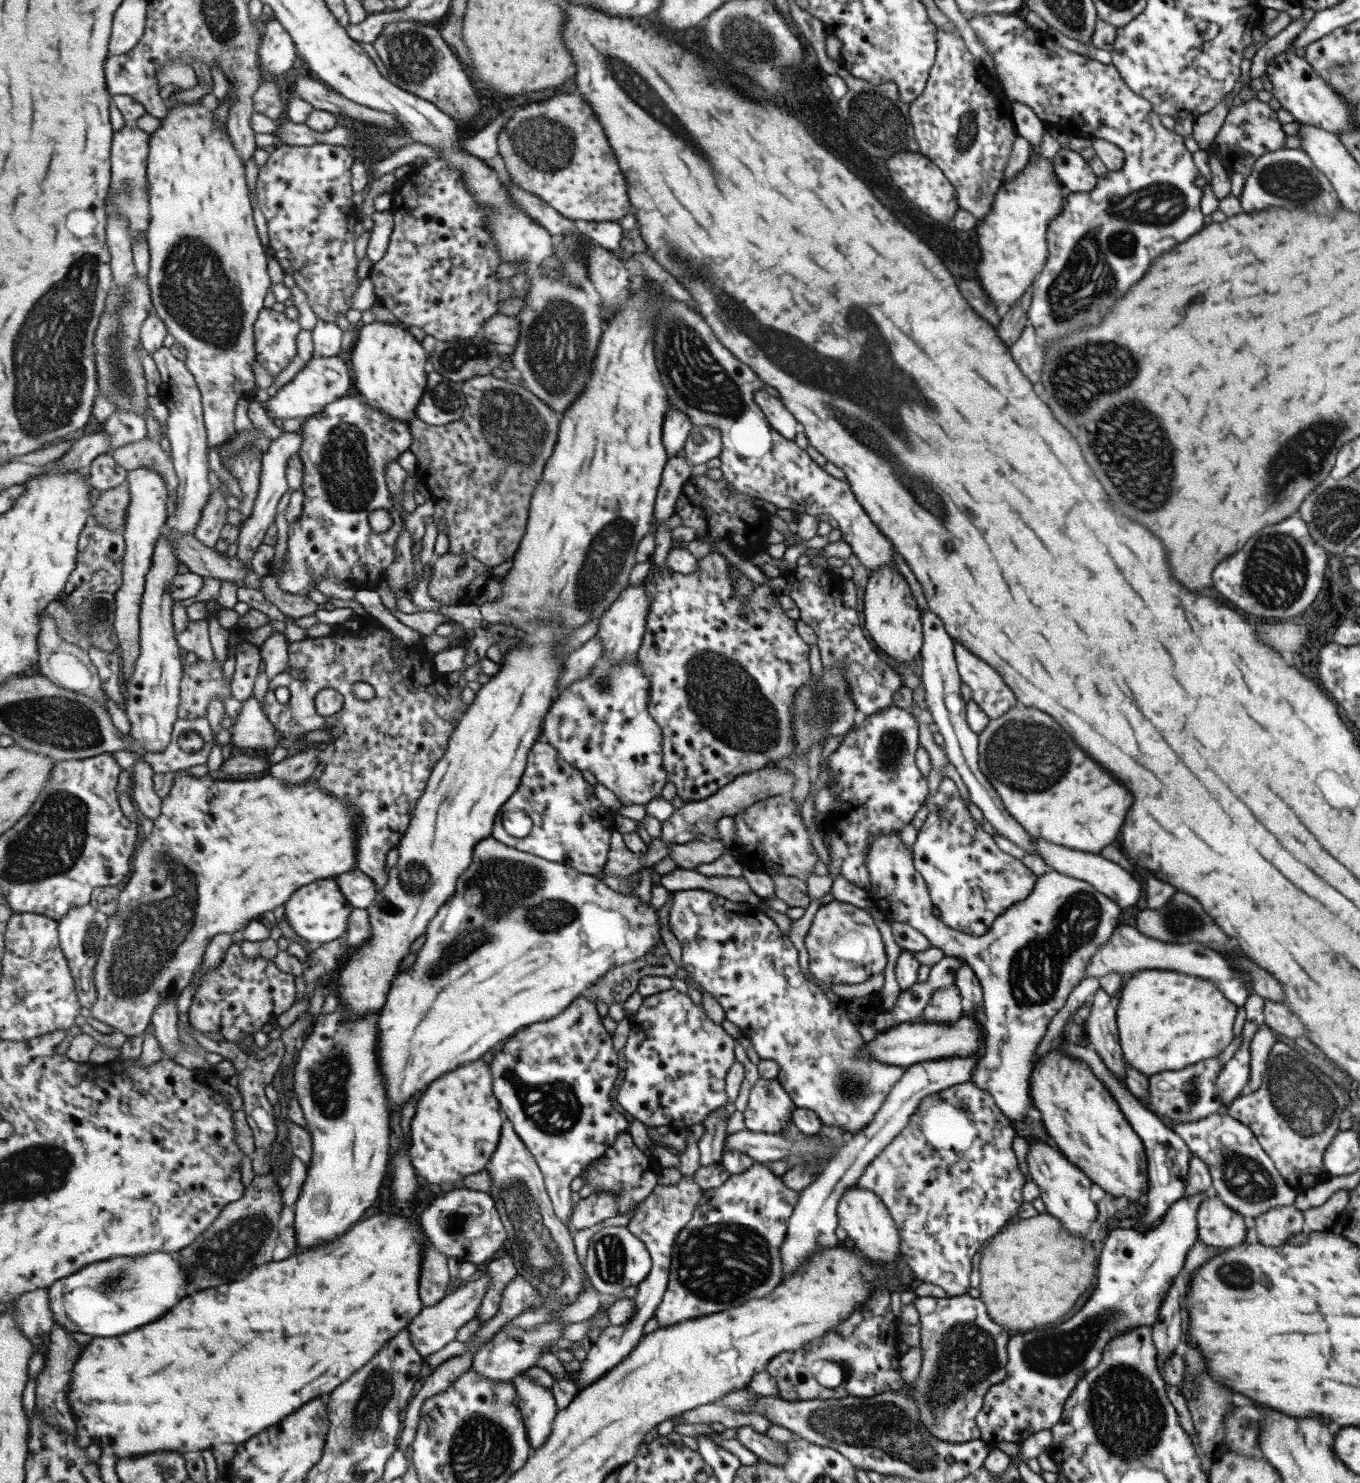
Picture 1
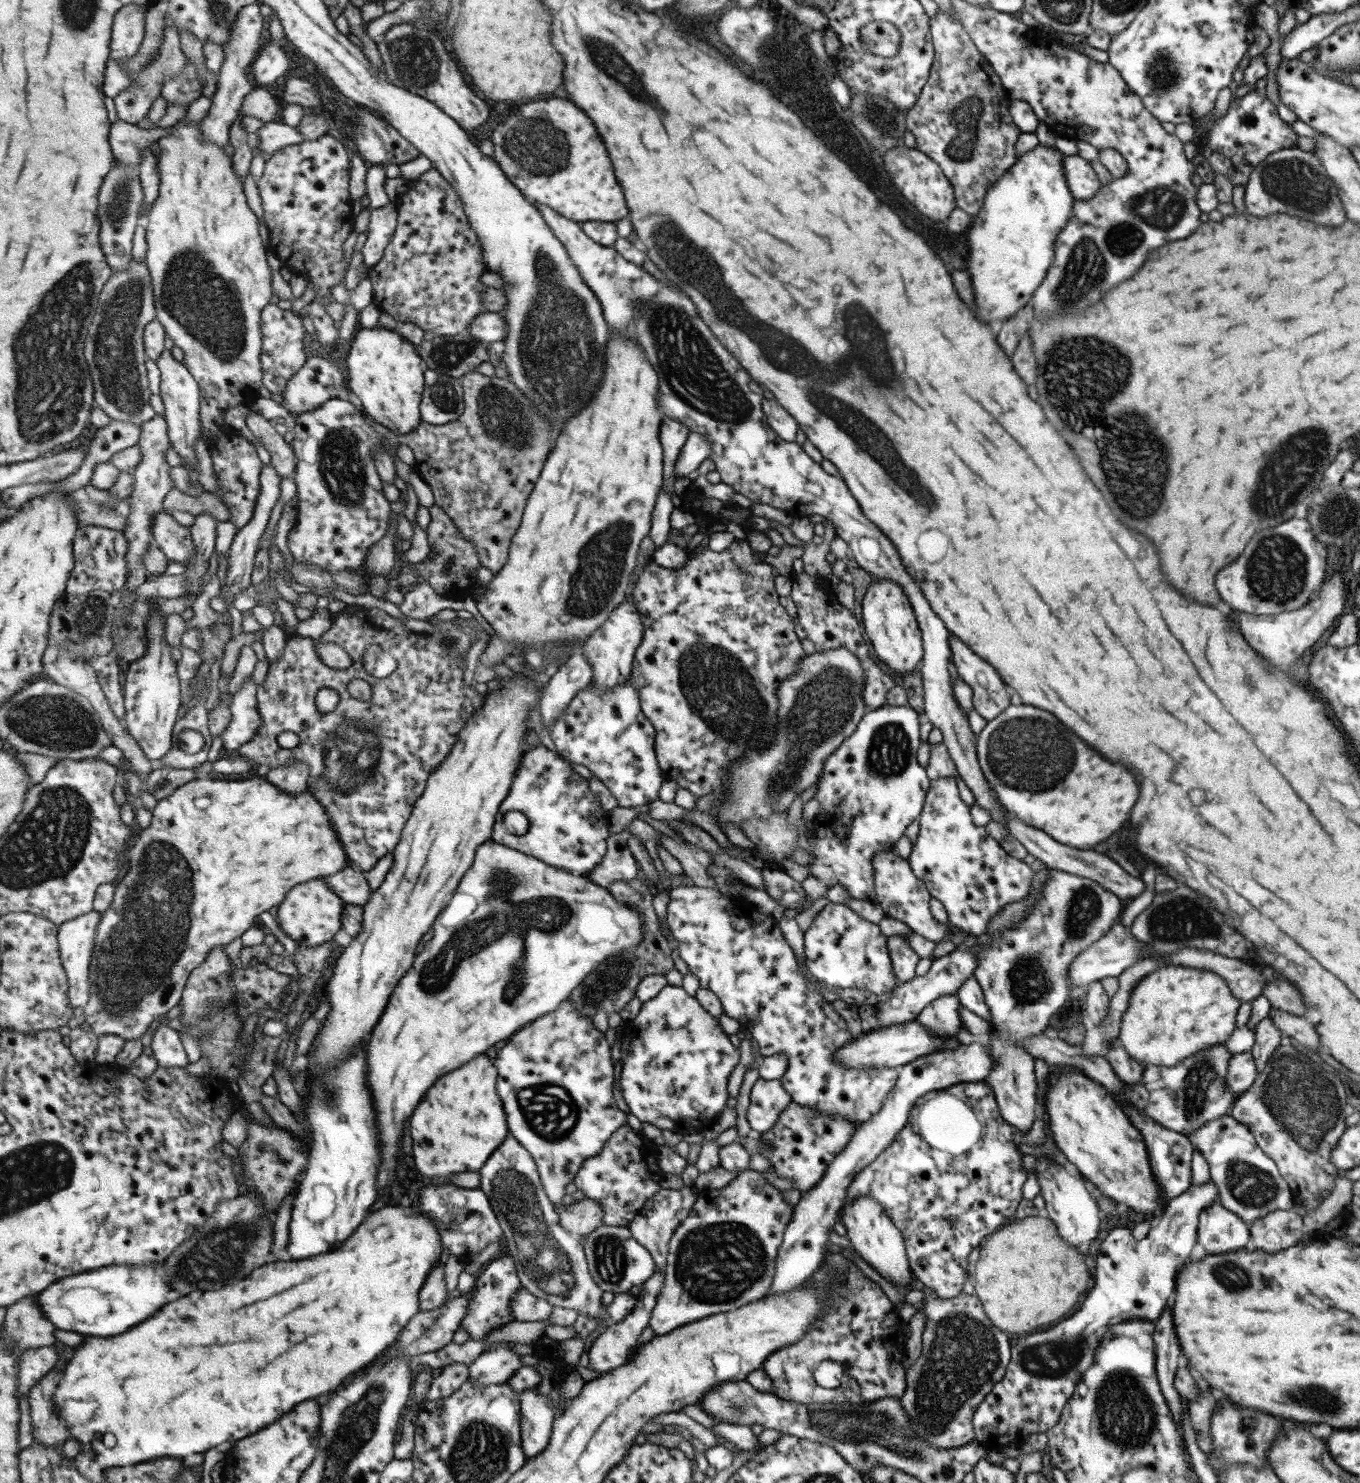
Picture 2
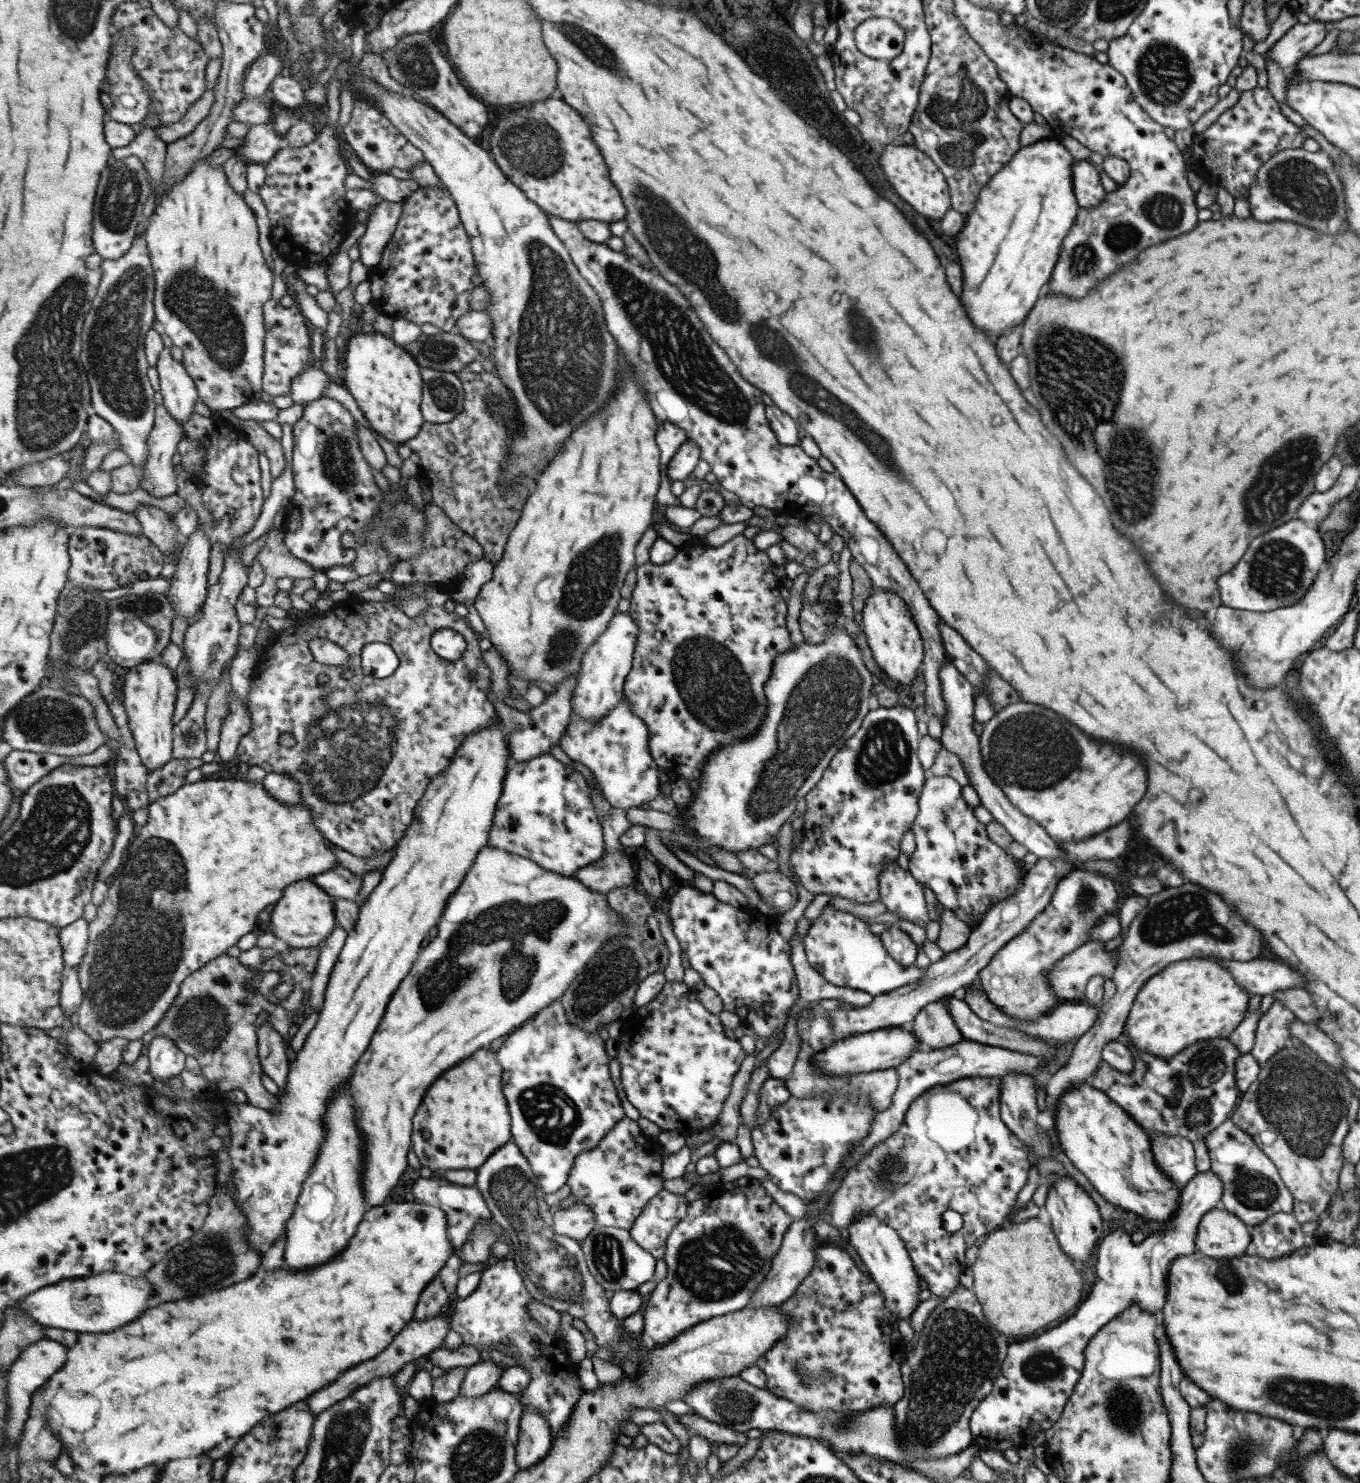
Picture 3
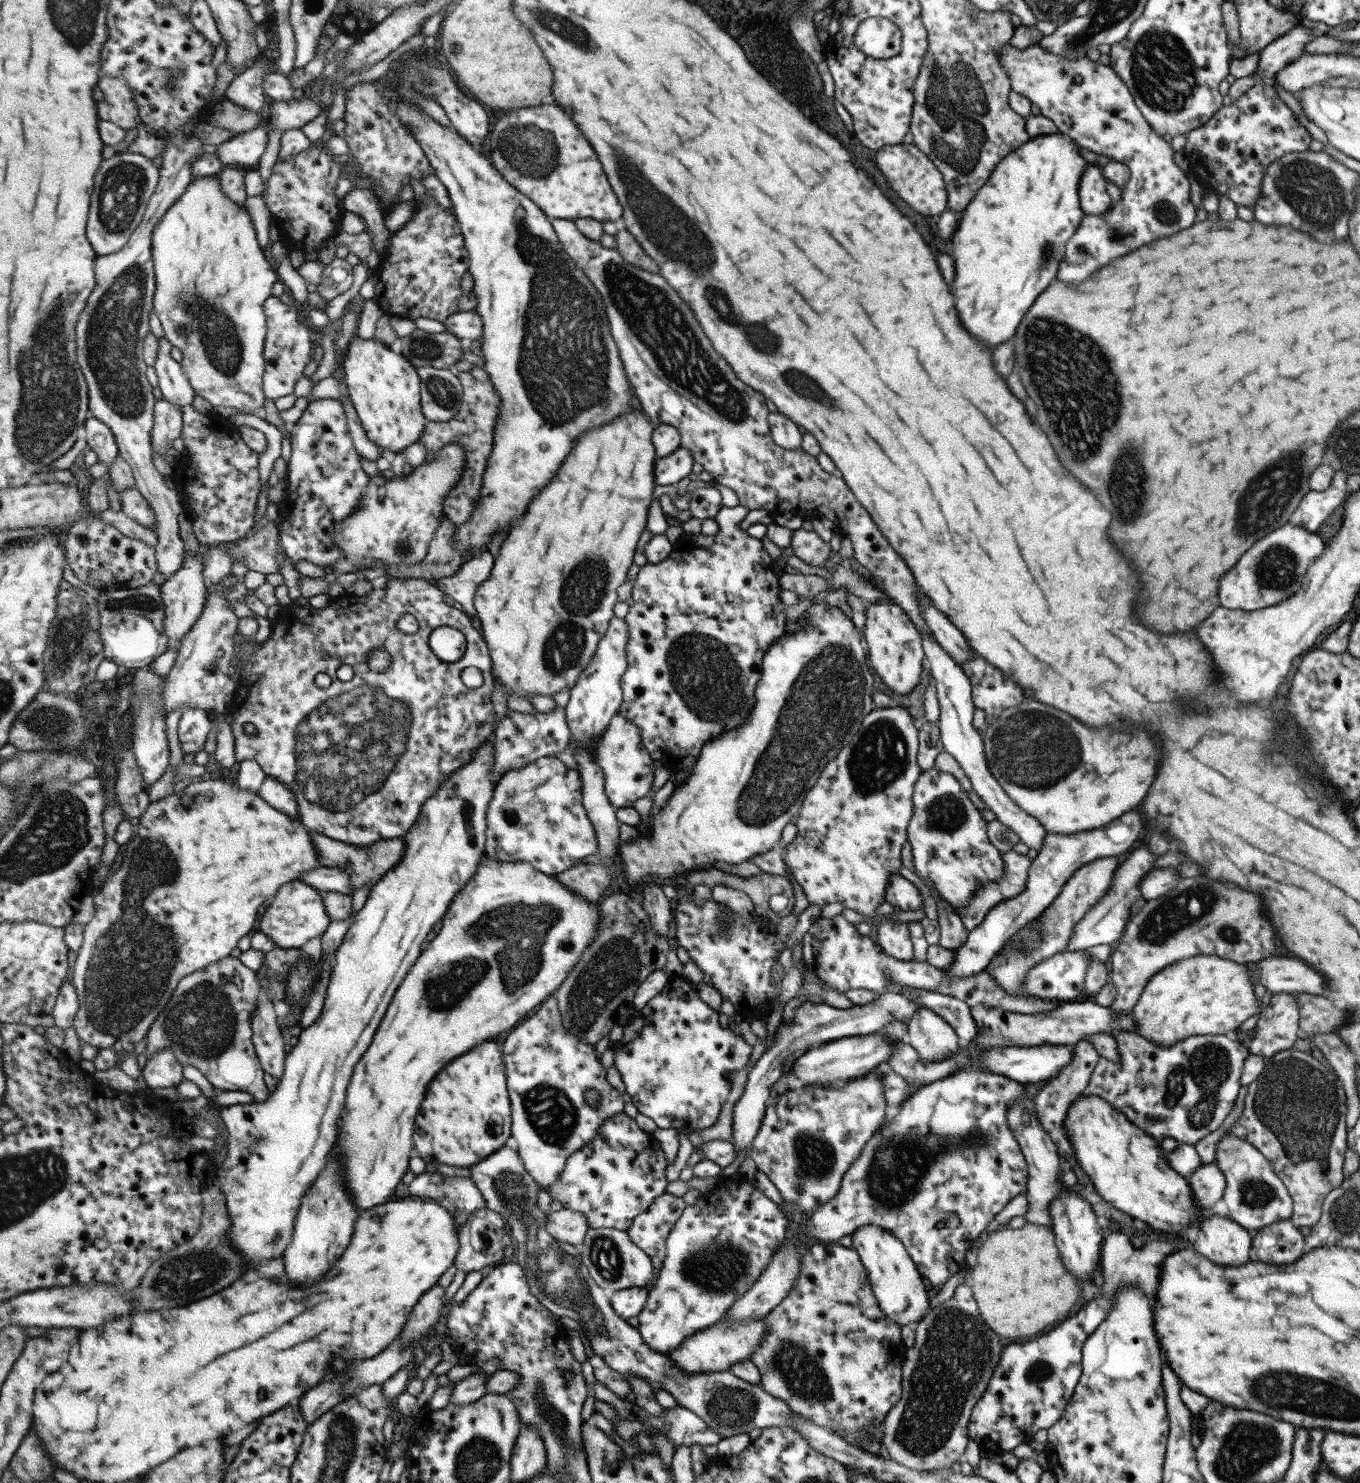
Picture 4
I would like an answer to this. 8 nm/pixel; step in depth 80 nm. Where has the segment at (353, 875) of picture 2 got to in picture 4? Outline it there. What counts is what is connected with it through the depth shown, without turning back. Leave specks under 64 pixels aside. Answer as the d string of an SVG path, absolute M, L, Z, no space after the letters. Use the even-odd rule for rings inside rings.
M319 867L303 874L299 881L309 884L319 891L337 891L348 895L352 893L351 875L340 868Z

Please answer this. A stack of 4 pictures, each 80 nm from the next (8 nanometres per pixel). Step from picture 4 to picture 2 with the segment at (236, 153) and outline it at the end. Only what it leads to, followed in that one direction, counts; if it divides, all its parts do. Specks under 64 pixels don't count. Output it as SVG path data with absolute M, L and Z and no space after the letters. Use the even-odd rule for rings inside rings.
M280 120L267 123L263 130L257 132L257 135L259 135L261 143L256 147L256 151L265 158L273 157L280 149L287 146L309 140L305 139L305 135L299 131L299 128L289 126Z

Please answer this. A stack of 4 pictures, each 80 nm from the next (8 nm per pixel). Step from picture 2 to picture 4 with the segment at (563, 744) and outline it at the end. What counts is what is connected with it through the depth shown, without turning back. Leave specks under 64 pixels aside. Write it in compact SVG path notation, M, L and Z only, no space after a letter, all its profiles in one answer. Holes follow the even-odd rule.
M618 712L595 744L594 757L604 774L604 790L608 801L615 808L631 807L635 800L647 794L653 780L652 758L641 744L641 731Z

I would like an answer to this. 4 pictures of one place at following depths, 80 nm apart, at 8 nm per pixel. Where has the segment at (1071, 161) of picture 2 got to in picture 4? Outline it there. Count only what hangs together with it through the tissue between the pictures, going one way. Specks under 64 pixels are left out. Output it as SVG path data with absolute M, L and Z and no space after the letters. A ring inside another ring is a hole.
M1089 164L1085 167L1077 185L1079 206L1084 214L1103 214L1112 205L1105 184L1098 165Z

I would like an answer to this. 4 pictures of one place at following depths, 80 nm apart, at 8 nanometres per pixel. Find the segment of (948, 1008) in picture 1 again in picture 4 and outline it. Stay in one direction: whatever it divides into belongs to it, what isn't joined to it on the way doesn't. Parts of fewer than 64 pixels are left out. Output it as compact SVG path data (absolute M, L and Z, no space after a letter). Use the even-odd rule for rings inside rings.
M919 1007L907 1020L903 1041L924 1062L941 1062L958 1051L958 1038L953 1029L929 1008Z

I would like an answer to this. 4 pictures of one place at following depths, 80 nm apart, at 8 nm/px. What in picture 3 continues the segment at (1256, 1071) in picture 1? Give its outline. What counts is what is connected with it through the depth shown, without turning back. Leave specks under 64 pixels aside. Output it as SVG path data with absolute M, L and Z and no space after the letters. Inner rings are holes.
M1275 1000L1258 1017L1250 1053L1260 1066L1284 1048L1285 1040L1290 1038L1288 1024L1295 1019L1295 1015L1288 1008Z

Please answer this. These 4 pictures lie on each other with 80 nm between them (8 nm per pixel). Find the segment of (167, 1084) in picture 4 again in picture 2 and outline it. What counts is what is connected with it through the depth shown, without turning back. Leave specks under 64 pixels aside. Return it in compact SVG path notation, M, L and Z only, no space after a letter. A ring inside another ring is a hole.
M169 1020L159 1025L153 1034L151 1048L156 1059L157 1066L161 1068L173 1068L180 1066L186 1068L189 1064L187 1052L181 1042L182 1030L178 1027L169 1025Z

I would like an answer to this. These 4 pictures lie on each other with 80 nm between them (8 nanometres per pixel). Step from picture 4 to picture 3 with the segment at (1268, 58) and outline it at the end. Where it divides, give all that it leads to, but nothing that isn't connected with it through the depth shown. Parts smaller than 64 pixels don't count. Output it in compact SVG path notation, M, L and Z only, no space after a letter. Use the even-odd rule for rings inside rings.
M1311 19L1306 24L1297 22L1266 50L1266 56L1283 70L1293 67L1323 40L1329 28L1330 24L1320 20Z

